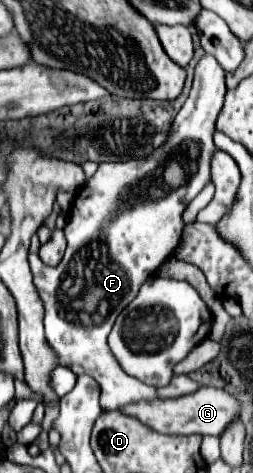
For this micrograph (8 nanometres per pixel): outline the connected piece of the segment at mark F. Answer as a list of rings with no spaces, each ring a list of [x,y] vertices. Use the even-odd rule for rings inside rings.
[[[204,54],[195,67],[192,82],[192,90],[176,114],[168,140],[156,148],[150,156],[130,160],[130,162],[106,162],[100,164],[96,174],[88,180],[88,188],[84,188],[72,206],[68,224],[63,229],[68,240],[68,248],[64,254],[64,260],[60,264],[70,264],[68,268],[50,268],[44,266],[38,258],[38,254],[28,254],[30,270],[34,276],[34,286],[38,288],[38,294],[44,302],[44,328],[46,328],[46,342],[50,348],[58,354],[58,364],[70,368],[74,374],[88,372],[96,378],[96,382],[102,388],[100,406],[104,410],[118,410],[122,406],[134,404],[134,402],[152,402],[158,400],[156,388],[128,376],[122,372],[120,364],[112,356],[108,348],[108,334],[112,330],[112,324],[116,316],[132,302],[140,286],[148,276],[152,276],[158,266],[170,256],[170,252],[176,248],[182,236],[182,214],[186,206],[192,202],[192,198],[210,182],[210,162],[216,152],[216,146],[212,142],[212,134],[216,130],[216,118],[224,104],[224,68],[216,62],[216,58]],[[82,264],[94,264],[94,268],[88,272],[72,272],[74,266]]]

